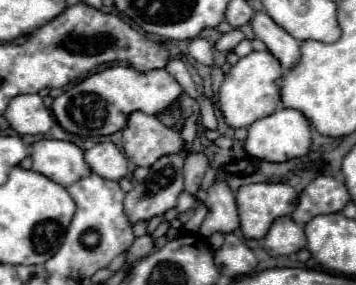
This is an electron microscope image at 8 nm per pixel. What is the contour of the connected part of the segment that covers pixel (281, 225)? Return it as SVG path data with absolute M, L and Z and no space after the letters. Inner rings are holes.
M290 216L278 218L264 238L264 250L270 256L286 256L302 248L306 248L304 228L298 226Z

